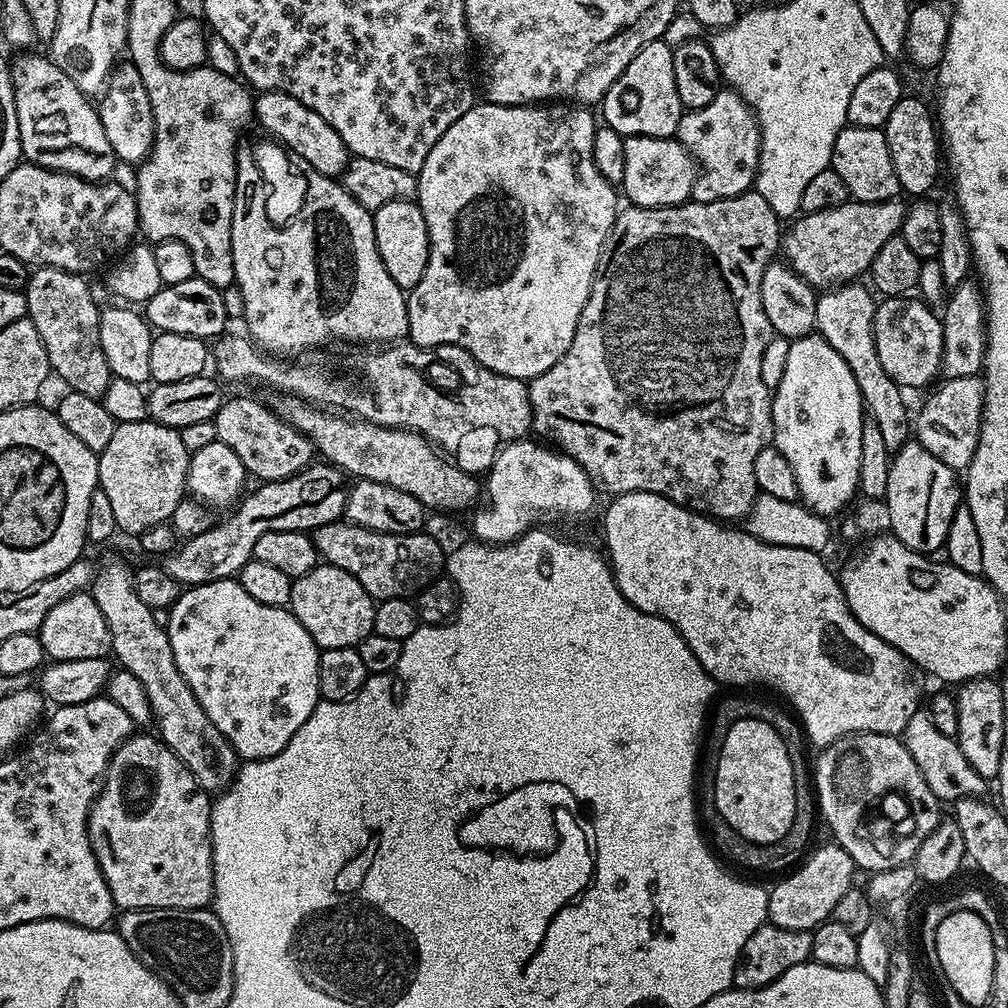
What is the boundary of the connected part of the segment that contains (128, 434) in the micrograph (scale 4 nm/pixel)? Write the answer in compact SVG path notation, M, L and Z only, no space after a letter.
M149 418L142 422L117 424L114 438L110 438L106 450L98 453L100 461L100 487L114 510L114 522L121 533L129 532L132 538L159 524L171 521L174 510L185 499L188 487L188 462L190 453L182 446L182 438L175 428L167 428Z

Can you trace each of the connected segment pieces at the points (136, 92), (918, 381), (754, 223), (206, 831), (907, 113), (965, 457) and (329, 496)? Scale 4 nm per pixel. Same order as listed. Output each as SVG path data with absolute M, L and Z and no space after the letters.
M131 62L112 69L108 84L99 97L98 111L102 130L106 130L106 139L110 141L117 161L136 166L146 159L154 142L154 114L150 110L150 94L146 94L146 86L142 86L142 74L138 74Z
M911 295L889 296L876 306L874 346L878 346L878 358L886 374L890 374L892 381L904 390L924 388L942 372L943 322L927 307L931 308L923 299Z
M754 190L734 198L722 198L718 202L689 202L669 208L621 207L604 242L600 265L596 267L596 275L592 278L590 298L586 298L586 306L578 318L570 350L566 350L564 357L554 362L550 370L527 381L535 435L545 436L540 438L551 442L564 455L578 461L597 489L605 488L611 494L653 492L665 496L678 506L691 508L694 512L720 522L743 521L758 495L754 482L754 458L758 458L758 453L773 443L773 393L766 382L762 382L762 350L766 350L774 333L770 318L766 318L766 310L762 310L760 287L766 266L773 263L775 256L772 255L775 252L777 255L782 248L780 224L781 217L770 210L770 202L766 202L766 198Z
M133 734L117 748L108 766L108 774L104 777L104 787L100 789L92 809L88 815L88 837L92 843L92 853L106 878L106 886L112 895L117 909L133 908L177 908L178 910L194 910L208 908L212 904L214 894L214 866L212 865L212 805L209 793L200 787L199 782L186 770L186 766L175 756L164 741L152 736Z
M906 94L890 110L890 118L886 118L883 126L886 146L890 146L890 162L894 162L894 174L898 174L898 182L905 193L909 192L912 198L924 198L929 195L928 191L936 184L936 179L942 172L942 144L938 139L938 124L934 119L934 112L927 108L918 97Z
M980 376L946 378L914 418L914 434L930 454L953 470L967 469L980 441L984 417L984 382Z
M316 462L290 478L261 483L256 486L260 488L254 489L252 493L249 491L231 509L232 514L222 524L215 523L202 534L187 537L167 553L163 557L162 567L166 574L170 574L170 578L182 586L233 579L242 566L252 559L254 542L258 542L262 534L270 534L270 530L294 530L311 534L317 528L341 519L348 501L348 488L344 480L345 473L339 468L327 462Z

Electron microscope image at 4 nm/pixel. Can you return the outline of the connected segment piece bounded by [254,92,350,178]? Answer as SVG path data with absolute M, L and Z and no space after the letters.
M260 92L254 100L254 116L265 128L269 137L275 138L284 147L294 150L294 154L302 154L314 170L318 170L323 176L339 177L348 167L350 153L348 147L342 142L338 130L326 122L319 114L314 114L298 98L290 98L285 92Z

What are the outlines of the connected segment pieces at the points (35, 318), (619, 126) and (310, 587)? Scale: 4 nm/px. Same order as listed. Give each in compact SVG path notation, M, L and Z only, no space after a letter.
M37 267L28 277L27 319L34 322L42 346L46 346L48 366L68 383L67 387L78 394L100 400L110 386L113 375L102 354L98 338L101 305L96 304L83 275L61 268Z
M663 39L650 42L638 50L636 57L622 70L622 74L610 86L610 90L605 94L602 101L604 108L603 123L609 128L618 130L620 135L626 136L666 136L675 137L676 127L680 117L684 115L686 109L678 98L678 86L674 86L674 62L672 61L673 45L665 44Z
M317 563L314 570L295 577L290 590L290 611L296 615L298 622L314 638L316 647L355 648L372 632L376 604L372 595L364 589L362 582L338 566Z

